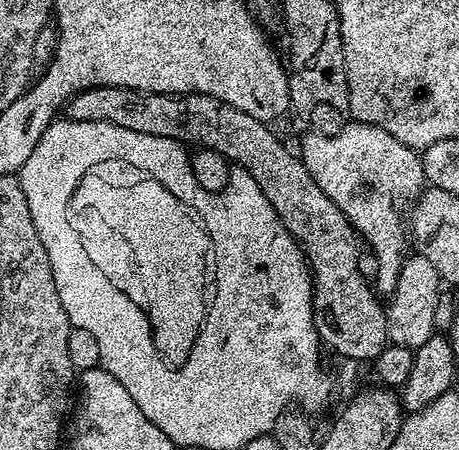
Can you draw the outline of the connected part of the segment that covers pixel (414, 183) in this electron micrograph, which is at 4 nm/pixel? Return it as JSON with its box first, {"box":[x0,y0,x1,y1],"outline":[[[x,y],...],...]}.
{"box":[300,122,428,294],"outline":[[[347,122],[344,130],[331,136],[313,130],[305,134],[300,155],[308,174],[312,174],[316,186],[340,206],[344,218],[348,218],[358,231],[365,247],[374,251],[379,268],[374,276],[372,272],[372,283],[379,293],[390,294],[408,256],[404,209],[422,195],[428,184],[421,155],[404,142],[392,138],[388,130],[380,130],[380,126],[371,124]]]}

